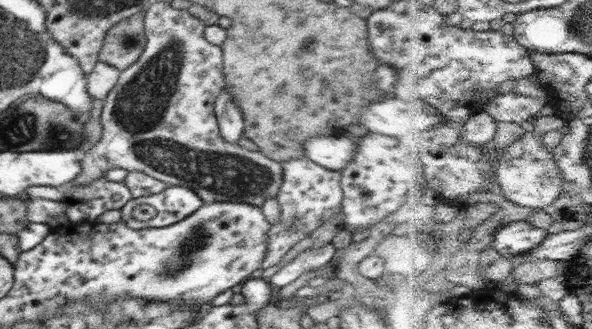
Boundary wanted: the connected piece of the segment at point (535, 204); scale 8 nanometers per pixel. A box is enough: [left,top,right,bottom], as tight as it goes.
[497,130,566,210]

